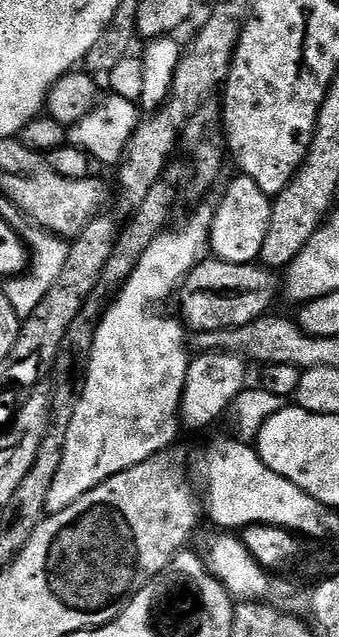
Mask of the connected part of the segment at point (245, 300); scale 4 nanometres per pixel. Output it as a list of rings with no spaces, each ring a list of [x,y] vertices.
[[[205,258],[184,280],[178,292],[183,322],[193,332],[225,331],[231,327],[245,327],[256,319],[265,318],[282,291],[281,280],[263,266],[251,267],[251,262],[228,263],[225,259]]]

